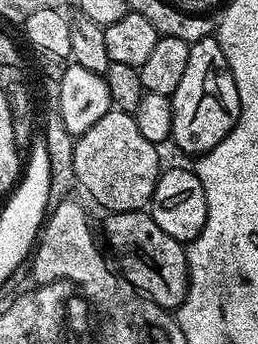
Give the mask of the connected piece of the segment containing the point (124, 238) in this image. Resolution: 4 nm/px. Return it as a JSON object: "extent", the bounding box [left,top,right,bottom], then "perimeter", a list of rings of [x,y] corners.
{"extent":[103,210,189,310],"perimeter":[[[145,210],[110,212],[104,218],[106,220],[103,240],[121,275],[127,278],[127,282],[131,282],[131,286],[135,286],[147,298],[155,301],[160,308],[166,310],[180,308],[189,289],[186,245],[180,240],[171,238],[167,230],[159,230],[152,215]]]}

